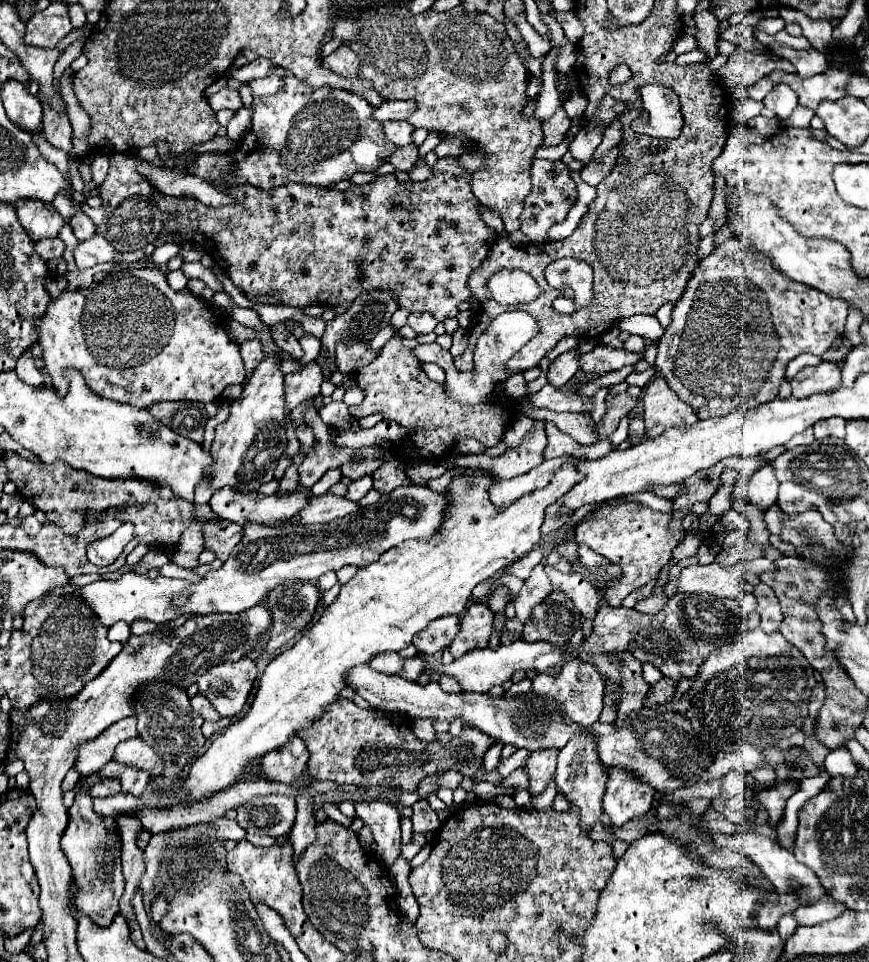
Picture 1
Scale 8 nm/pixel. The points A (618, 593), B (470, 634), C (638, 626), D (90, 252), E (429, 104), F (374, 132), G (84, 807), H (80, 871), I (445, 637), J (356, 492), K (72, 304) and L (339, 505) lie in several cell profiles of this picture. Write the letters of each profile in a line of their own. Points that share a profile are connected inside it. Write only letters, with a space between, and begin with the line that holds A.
A
B
C
D
E
F
G H
I
J
K
L

